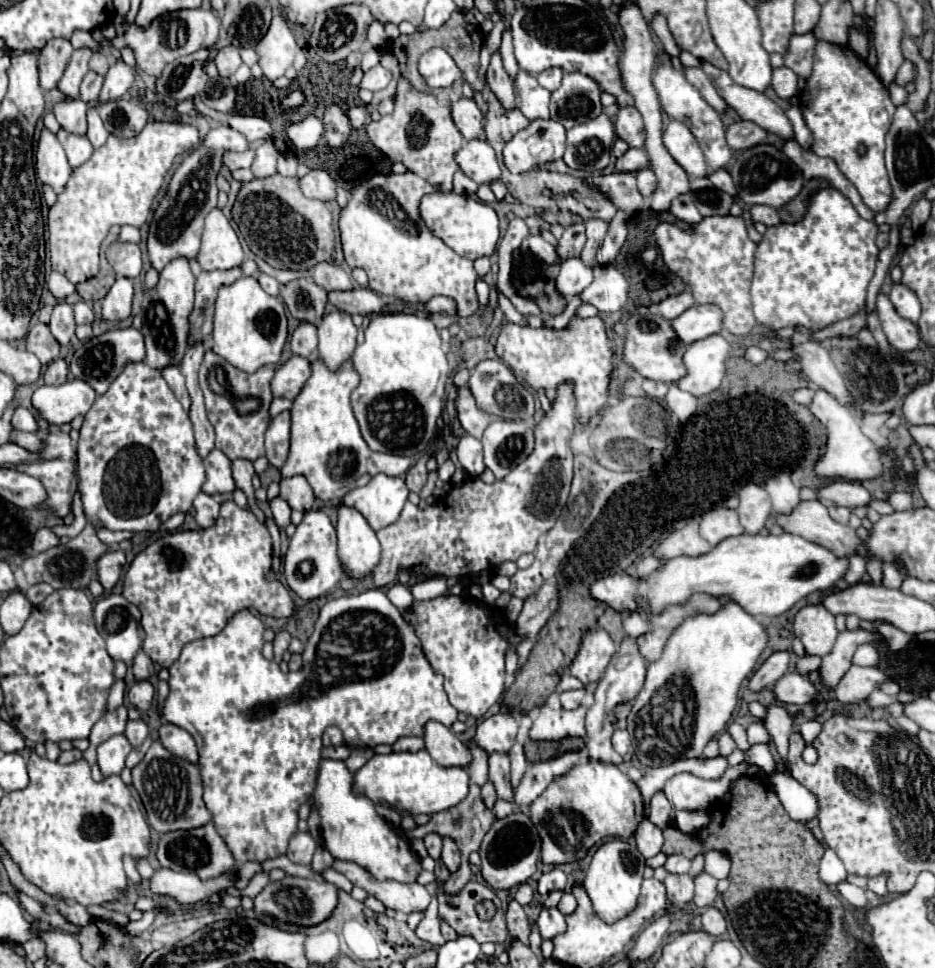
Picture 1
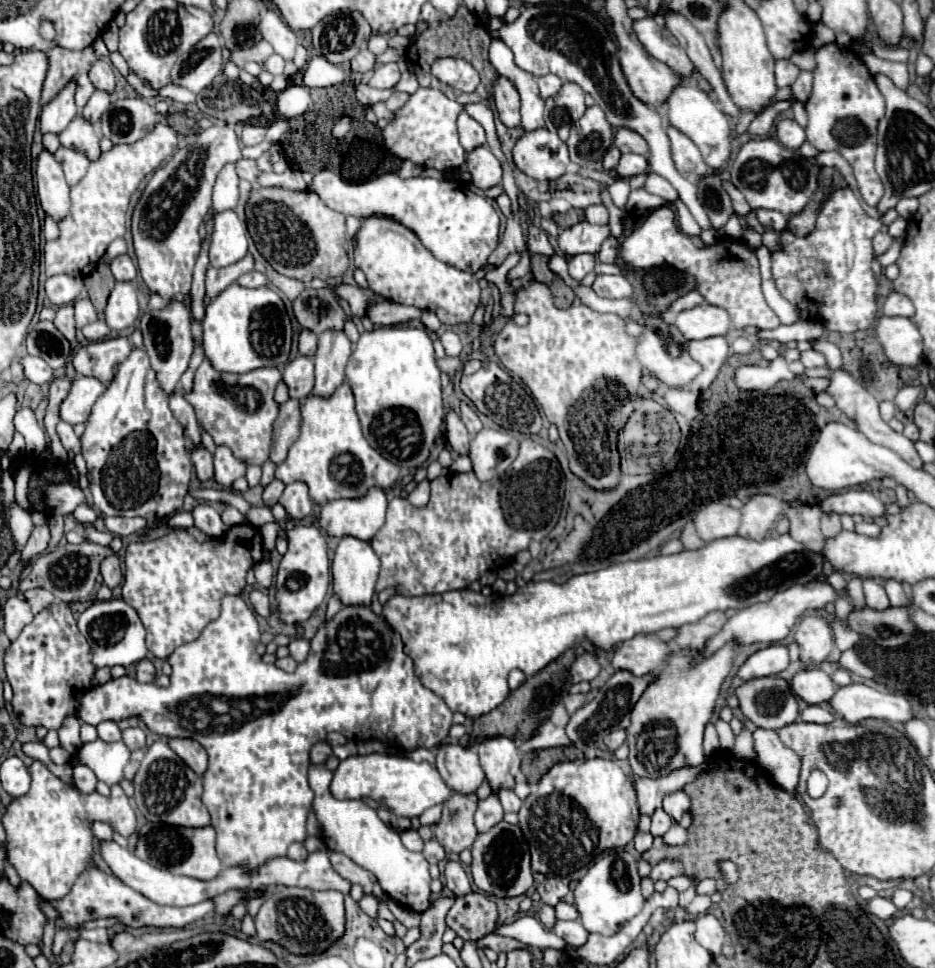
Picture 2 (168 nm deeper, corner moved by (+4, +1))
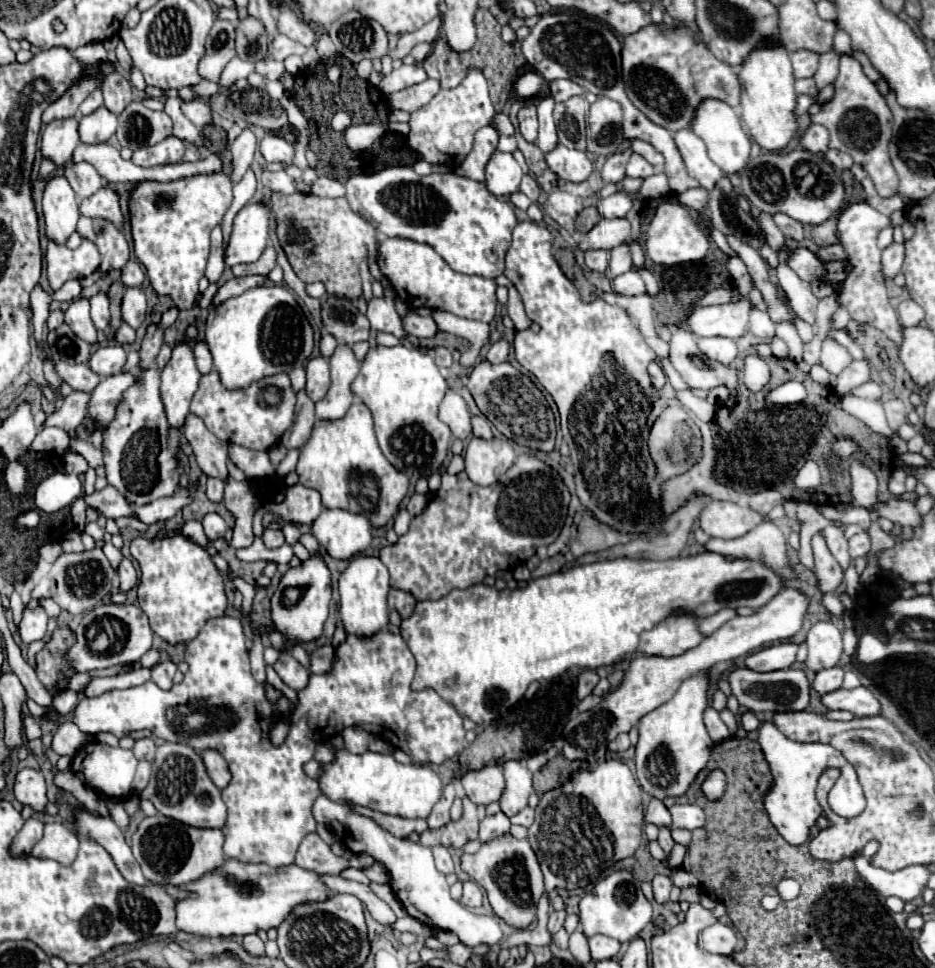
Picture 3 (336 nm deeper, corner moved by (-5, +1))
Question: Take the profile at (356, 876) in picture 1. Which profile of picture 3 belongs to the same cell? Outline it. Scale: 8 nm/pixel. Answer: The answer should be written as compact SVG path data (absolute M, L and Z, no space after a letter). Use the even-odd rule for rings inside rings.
M311 832L303 838L303 842L297 850L295 864L303 866L305 870L319 870L321 874L339 874L347 866L355 866L355 868L363 870L373 864L373 858L367 854L359 854L350 859L335 856L331 852L331 848L315 832Z

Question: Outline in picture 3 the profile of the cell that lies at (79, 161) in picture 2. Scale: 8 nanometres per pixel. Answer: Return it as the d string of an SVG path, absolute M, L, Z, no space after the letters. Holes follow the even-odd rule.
M69 162L69 164L65 164L63 170L65 170L65 178L69 180L71 188L75 190L75 194L79 198L87 198L87 196L95 194L103 184L97 170L87 162L81 162L81 164Z

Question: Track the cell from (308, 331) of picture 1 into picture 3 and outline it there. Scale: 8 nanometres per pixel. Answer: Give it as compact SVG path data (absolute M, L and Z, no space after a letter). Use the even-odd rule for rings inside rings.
M323 334L323 338L321 338L321 354L325 358L331 358L335 348L337 348L337 340L331 334Z

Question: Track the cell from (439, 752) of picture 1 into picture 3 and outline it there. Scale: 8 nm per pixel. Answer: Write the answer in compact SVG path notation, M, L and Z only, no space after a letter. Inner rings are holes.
M485 766L483 770L467 772L461 778L461 784L469 800L475 804L483 804L483 806L491 802L499 802L505 792L505 778L499 766Z

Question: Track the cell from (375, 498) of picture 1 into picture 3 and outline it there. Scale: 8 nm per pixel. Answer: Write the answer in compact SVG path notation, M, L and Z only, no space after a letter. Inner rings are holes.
M323 510L311 526L323 552L335 560L351 560L365 552L373 540L367 518L347 510Z

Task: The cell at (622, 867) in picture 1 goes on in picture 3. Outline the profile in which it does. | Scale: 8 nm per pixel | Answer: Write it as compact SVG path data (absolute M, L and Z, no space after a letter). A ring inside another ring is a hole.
M627 870L613 872L601 882L597 882L595 888L587 892L579 902L579 924L581 924L583 934L587 938L595 934L605 934L605 936L617 938L623 944L637 938L637 934L649 924L651 914L653 914L651 904L647 902L639 886L641 882Z

